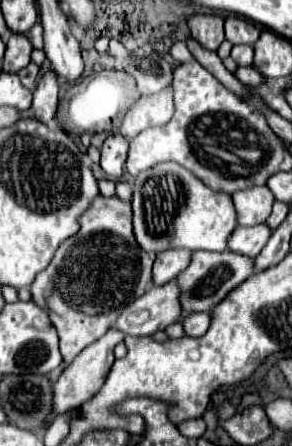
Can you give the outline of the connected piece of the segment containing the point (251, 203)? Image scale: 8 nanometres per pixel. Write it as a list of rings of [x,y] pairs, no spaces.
[[[254,186],[254,190],[240,190],[238,194],[232,194],[232,198],[238,212],[238,224],[242,226],[256,226],[266,222],[274,204],[274,194],[270,194],[268,186]]]

